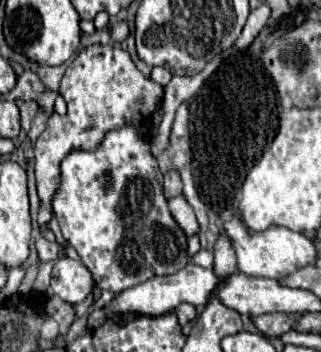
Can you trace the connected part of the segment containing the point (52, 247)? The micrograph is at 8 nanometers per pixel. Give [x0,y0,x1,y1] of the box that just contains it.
[36,237,60,261]

